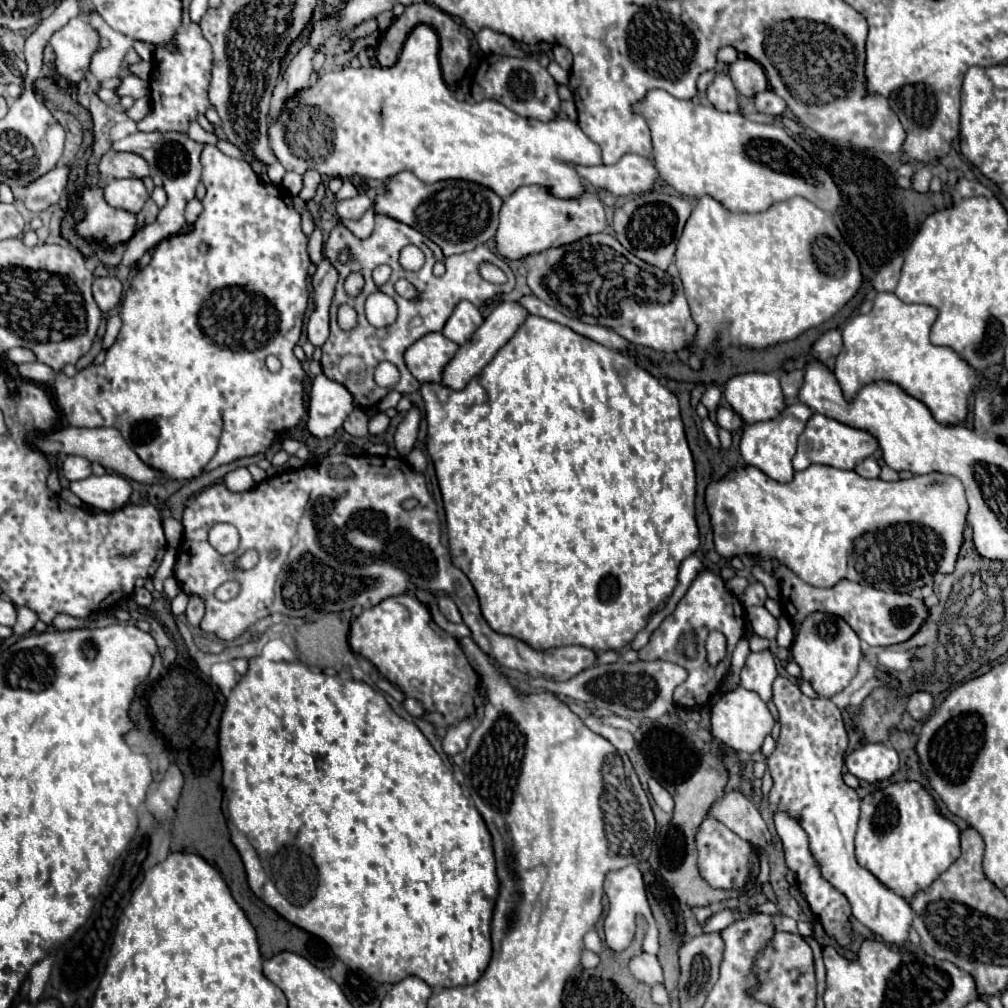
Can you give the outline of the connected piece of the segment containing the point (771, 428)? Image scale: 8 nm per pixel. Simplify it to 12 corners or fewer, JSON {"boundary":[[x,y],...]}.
{"boundary":[[794,403],[748,425],[746,465],[778,483],[794,479],[792,457],[810,417]]}

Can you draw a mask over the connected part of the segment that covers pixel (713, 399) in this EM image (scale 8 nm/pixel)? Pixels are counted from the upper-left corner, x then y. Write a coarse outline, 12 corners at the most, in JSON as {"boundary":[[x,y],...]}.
{"boundary":[[710,385],[701,402],[708,411],[716,411],[722,392]]}

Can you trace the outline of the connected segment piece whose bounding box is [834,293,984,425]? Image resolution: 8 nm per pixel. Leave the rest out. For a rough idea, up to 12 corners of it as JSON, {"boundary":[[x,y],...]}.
{"boundary":[[878,293],[842,331],[848,399],[886,379],[962,425],[984,379],[930,343],[938,309]]}

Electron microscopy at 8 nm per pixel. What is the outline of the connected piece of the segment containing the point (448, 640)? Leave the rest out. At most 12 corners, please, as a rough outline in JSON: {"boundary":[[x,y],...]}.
{"boundary":[[420,599],[364,609],[350,647],[456,725],[480,677]]}

